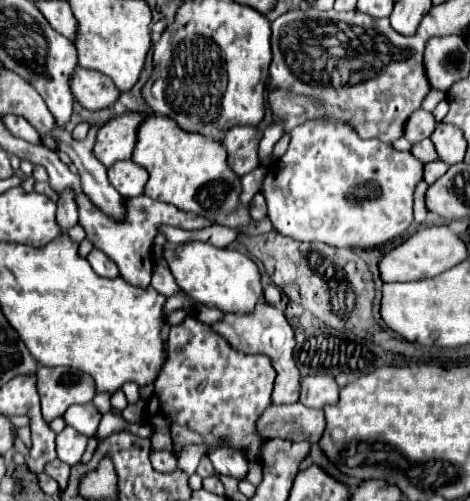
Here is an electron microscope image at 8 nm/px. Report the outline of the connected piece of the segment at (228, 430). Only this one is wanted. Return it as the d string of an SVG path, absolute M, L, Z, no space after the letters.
M187 314L181 324L171 326L167 348L169 360L157 376L153 396L147 400L145 408L145 418L149 418L149 424L153 428L151 450L165 448L179 456L179 452L189 444L205 444L209 452L217 448L231 448L239 450L249 462L259 462L267 438L259 434L257 420L271 404L271 392L275 382L275 370L269 358L265 354L243 354L231 348L221 334L217 334L209 324L199 322L193 314Z

